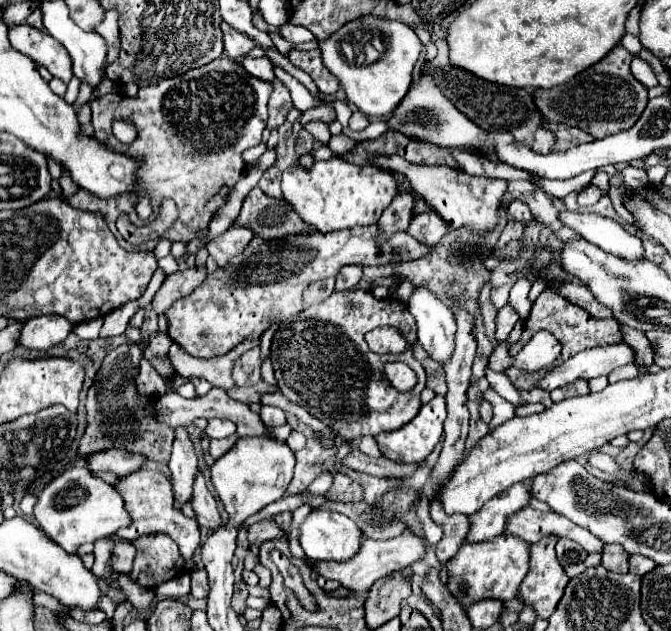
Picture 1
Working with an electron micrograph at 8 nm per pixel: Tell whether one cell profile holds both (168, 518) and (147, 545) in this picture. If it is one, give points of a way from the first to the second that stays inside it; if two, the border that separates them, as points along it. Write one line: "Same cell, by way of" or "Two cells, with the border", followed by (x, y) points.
Two cells, with the border (130, 541), (136, 540), (141, 536), (164, 532), (169, 535), (171, 540), (174, 540), (174, 543), (177, 543), (178, 551)

